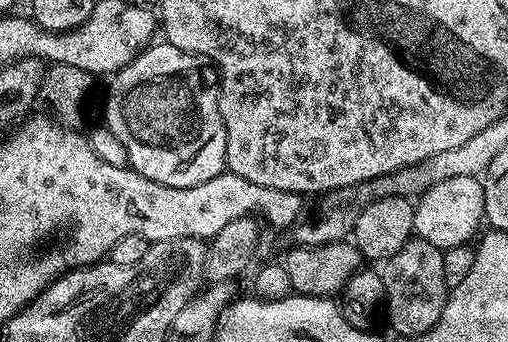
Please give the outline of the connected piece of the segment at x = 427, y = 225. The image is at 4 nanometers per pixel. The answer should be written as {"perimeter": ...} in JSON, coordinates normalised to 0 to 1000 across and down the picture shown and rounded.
{"perimeter":[[[902,512],[894,523],[870,523],[870,535],[854,535],[825,567],[817,602],[817,690],[839,711],[854,711],[854,722],[872,731],[923,713],[947,678],[945,658],[955,655],[953,532],[945,518],[917,512]]]}

